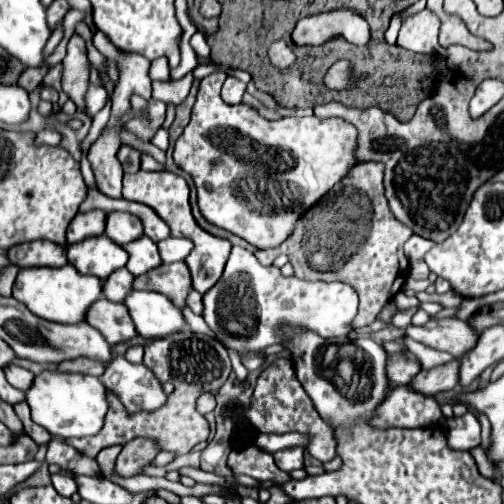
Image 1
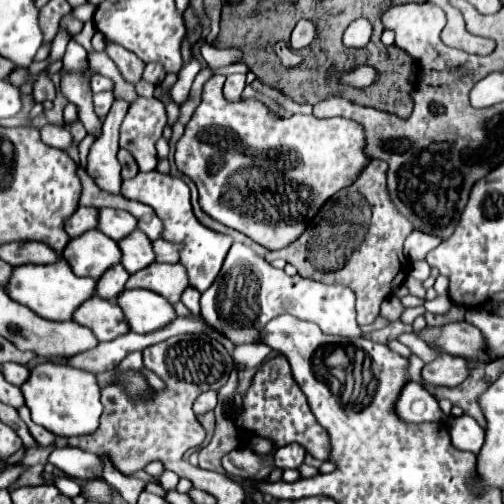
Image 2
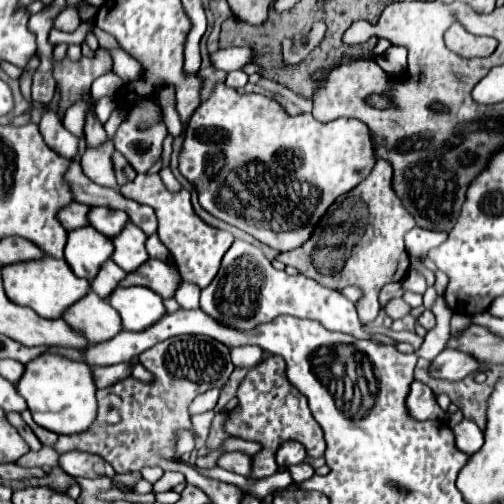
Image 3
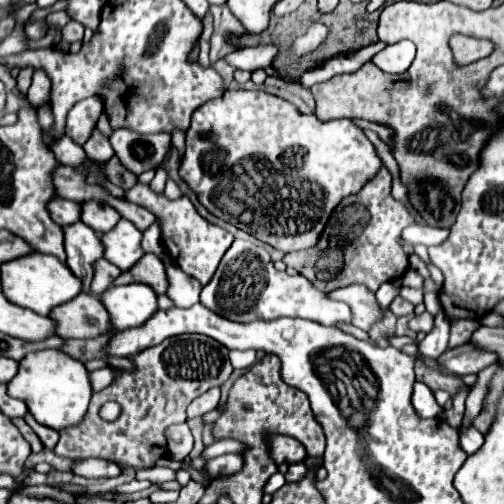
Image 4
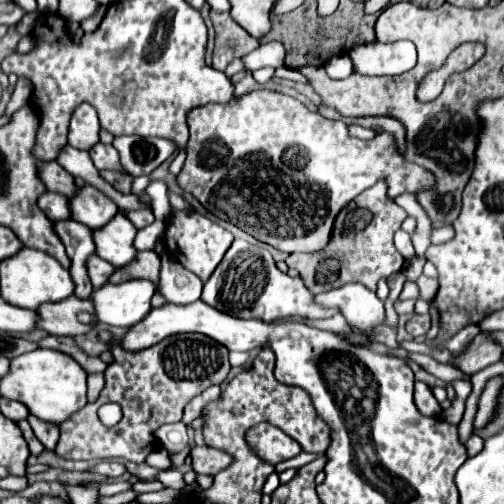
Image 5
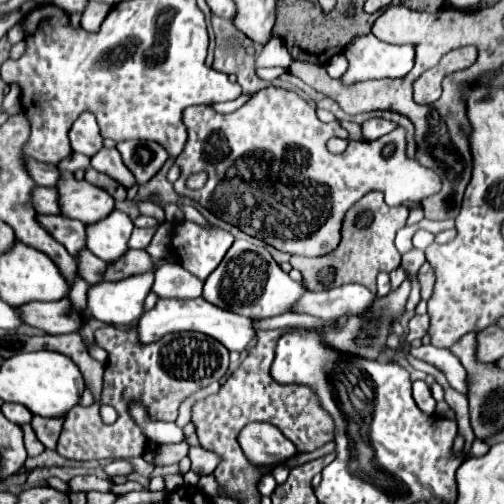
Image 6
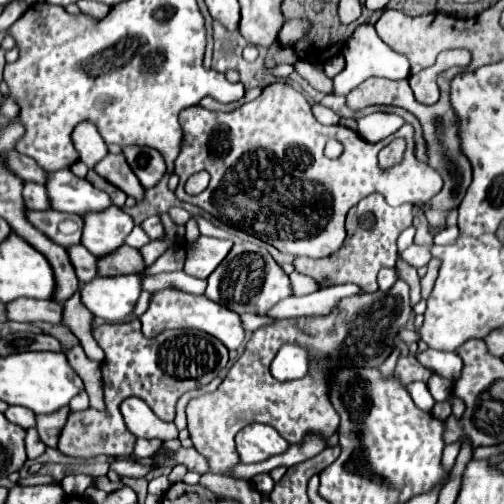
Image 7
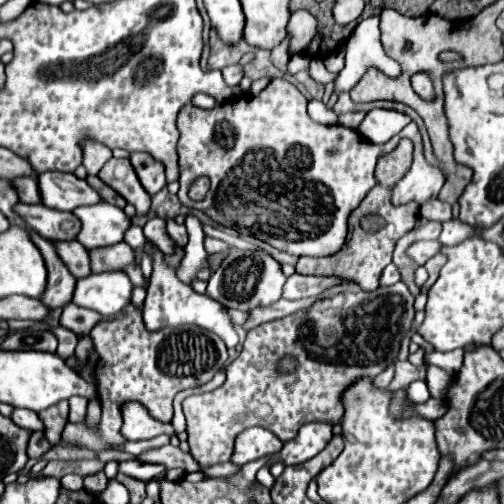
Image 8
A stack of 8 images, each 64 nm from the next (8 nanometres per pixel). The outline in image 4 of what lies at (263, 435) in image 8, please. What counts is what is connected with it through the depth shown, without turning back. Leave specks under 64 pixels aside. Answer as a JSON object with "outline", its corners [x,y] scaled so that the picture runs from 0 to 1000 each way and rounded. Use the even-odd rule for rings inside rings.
{"outline":[[[544,865],[536,877],[536,901],[548,921],[587,921],[607,909],[603,885],[571,865]]]}

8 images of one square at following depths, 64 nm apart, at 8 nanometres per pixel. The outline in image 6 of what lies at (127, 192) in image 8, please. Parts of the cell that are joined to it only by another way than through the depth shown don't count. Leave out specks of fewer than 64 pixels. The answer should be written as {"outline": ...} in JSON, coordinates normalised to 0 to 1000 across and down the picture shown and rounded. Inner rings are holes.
{"outline":[[[202,294],[198,302],[190,302],[183,310],[183,333],[194,337],[194,341],[206,341],[214,349],[222,349],[226,357],[234,357],[238,365],[246,365],[250,373],[258,373],[262,365],[270,365],[270,353],[246,329],[246,321],[238,313],[238,302],[230,294]]]}

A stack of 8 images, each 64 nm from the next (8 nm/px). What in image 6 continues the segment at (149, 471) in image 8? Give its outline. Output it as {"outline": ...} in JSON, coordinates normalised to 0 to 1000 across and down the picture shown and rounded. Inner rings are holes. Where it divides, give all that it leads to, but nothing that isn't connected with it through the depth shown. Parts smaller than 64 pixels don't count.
{"outline":[[[222,913],[206,925],[206,937],[222,948],[222,944],[254,944],[262,937],[262,921],[254,913]]]}

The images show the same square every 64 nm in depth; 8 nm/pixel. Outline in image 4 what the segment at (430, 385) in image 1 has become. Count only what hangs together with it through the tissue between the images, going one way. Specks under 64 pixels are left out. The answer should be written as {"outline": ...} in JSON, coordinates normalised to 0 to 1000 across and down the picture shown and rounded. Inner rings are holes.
{"outline":[[[937,683],[889,690],[881,702],[869,706],[869,722],[877,722],[889,738],[925,746],[925,742],[948,742],[956,730],[984,718],[984,702],[964,694],[944,694]]]}

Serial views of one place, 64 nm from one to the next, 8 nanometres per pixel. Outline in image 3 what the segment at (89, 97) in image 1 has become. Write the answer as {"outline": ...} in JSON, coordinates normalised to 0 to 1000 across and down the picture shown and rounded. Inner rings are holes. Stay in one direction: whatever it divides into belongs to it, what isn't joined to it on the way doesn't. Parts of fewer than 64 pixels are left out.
{"outline":[[[202,190],[202,194],[194,194],[187,222],[190,222],[190,230],[194,230],[194,238],[202,246],[206,246],[206,238],[214,238],[222,214],[230,214],[230,190]]]}

